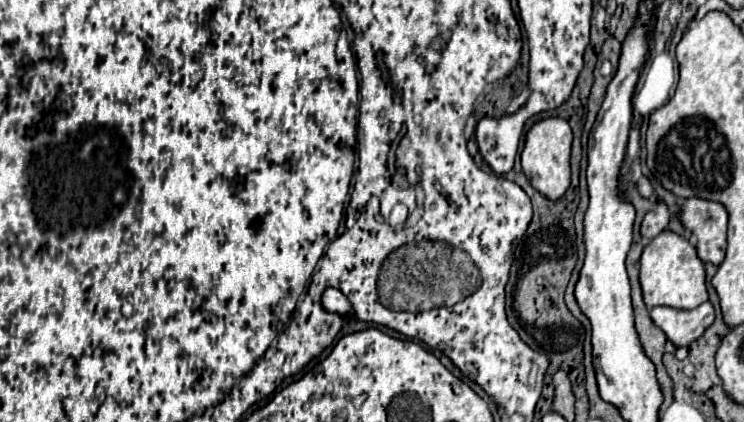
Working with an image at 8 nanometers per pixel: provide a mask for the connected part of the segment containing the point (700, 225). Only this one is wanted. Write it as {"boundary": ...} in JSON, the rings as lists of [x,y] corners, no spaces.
{"boundary":[[[686,198],[682,200],[680,222],[692,232],[698,258],[702,262],[712,262],[714,266],[722,264],[728,228],[726,208],[718,202],[702,198]]]}

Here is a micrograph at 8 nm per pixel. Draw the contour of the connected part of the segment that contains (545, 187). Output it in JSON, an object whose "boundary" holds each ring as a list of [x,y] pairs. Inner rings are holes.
{"boundary":[[[548,118],[536,122],[526,134],[526,144],[522,150],[522,170],[528,176],[530,184],[552,202],[560,200],[570,186],[570,148],[572,130],[564,118]]]}

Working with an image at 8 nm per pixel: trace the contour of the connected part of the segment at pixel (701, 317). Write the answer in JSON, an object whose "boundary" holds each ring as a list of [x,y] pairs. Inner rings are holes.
{"boundary":[[[704,302],[702,306],[694,310],[676,310],[670,306],[658,306],[650,312],[656,326],[664,330],[668,340],[672,340],[674,346],[690,346],[696,342],[708,326],[712,326],[716,318],[716,310],[710,302]]]}

